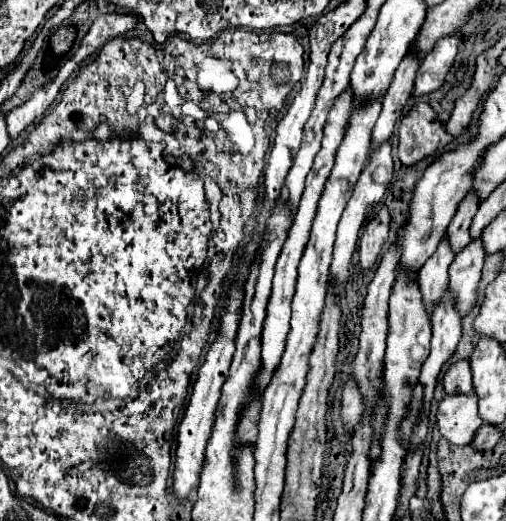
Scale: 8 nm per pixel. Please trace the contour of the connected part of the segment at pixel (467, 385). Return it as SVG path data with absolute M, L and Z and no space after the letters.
M457 361L451 365L443 377L447 393L471 393L473 391L473 373L469 361Z

